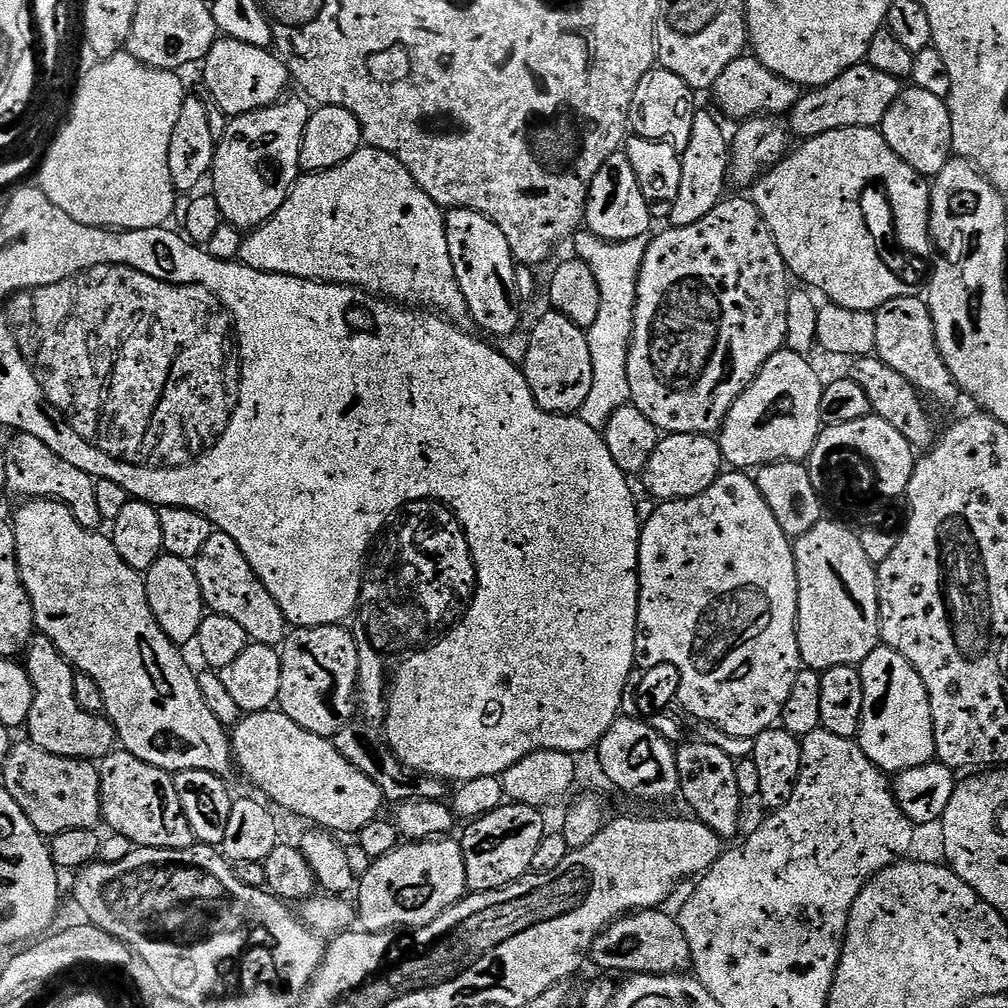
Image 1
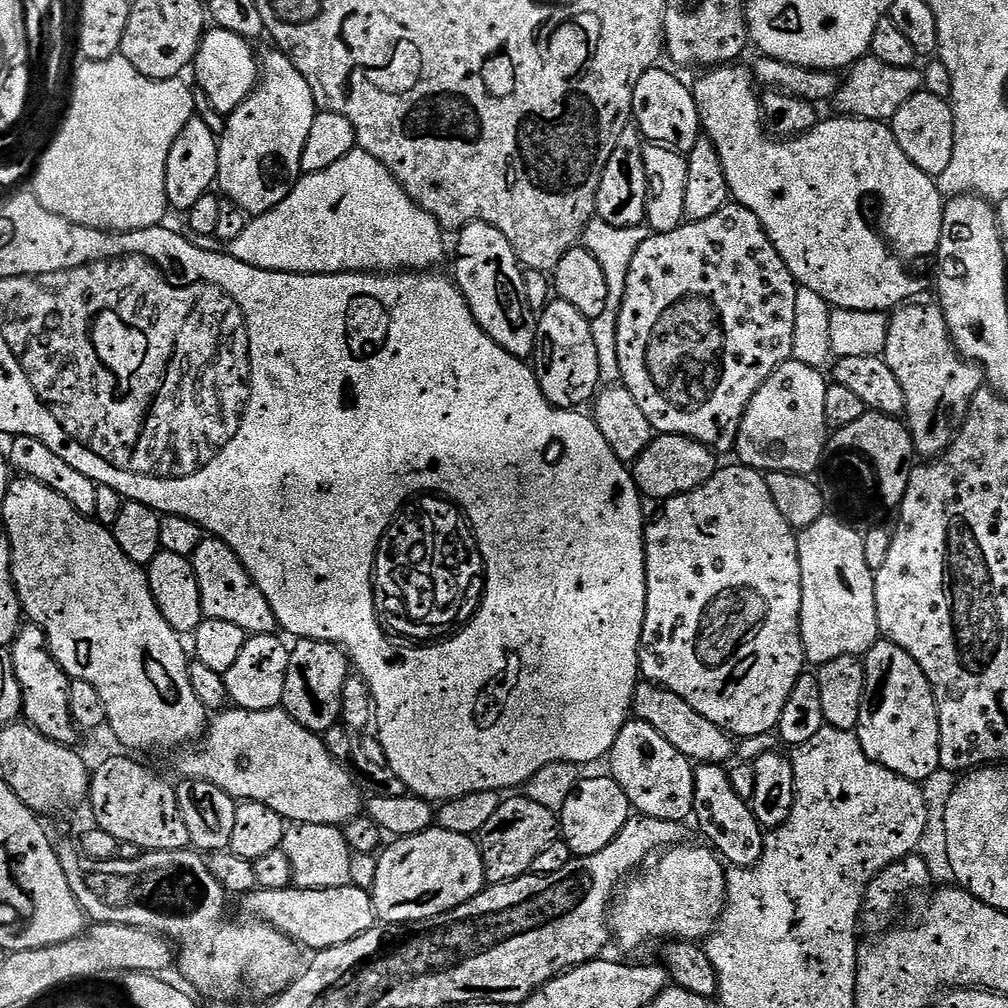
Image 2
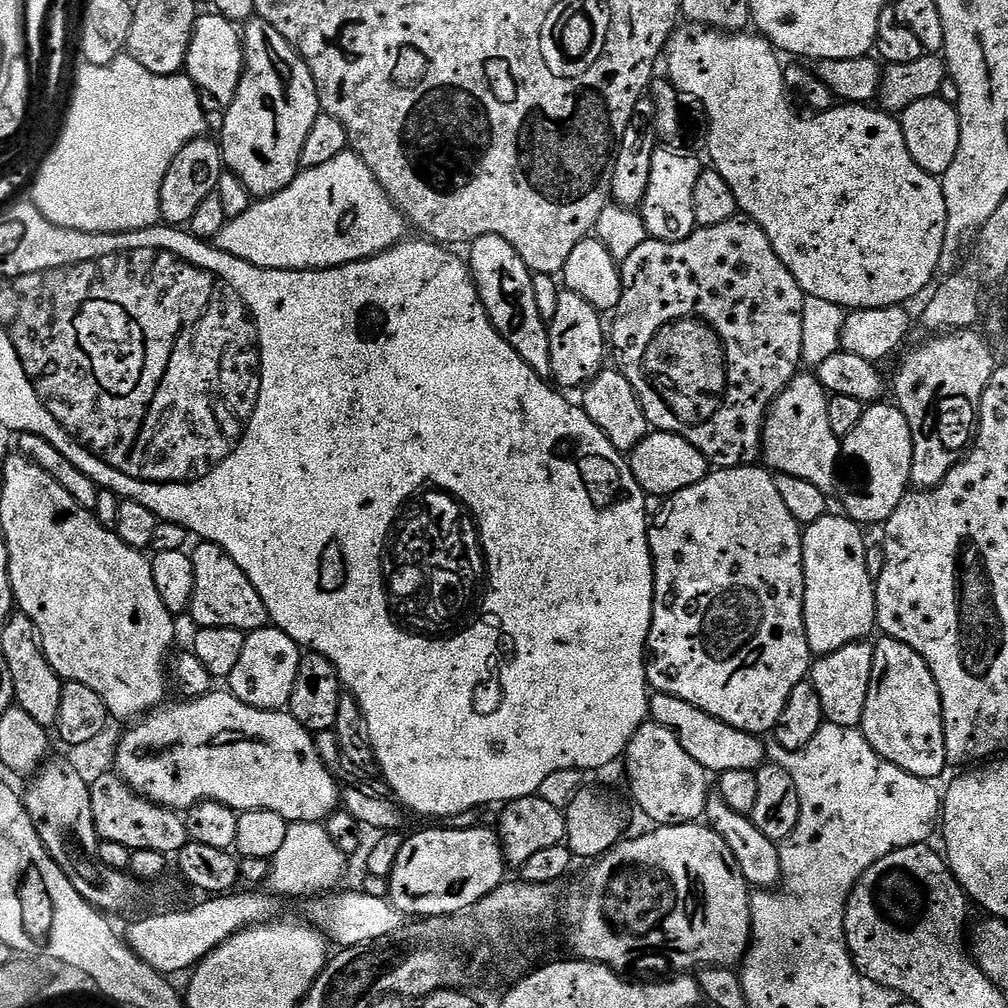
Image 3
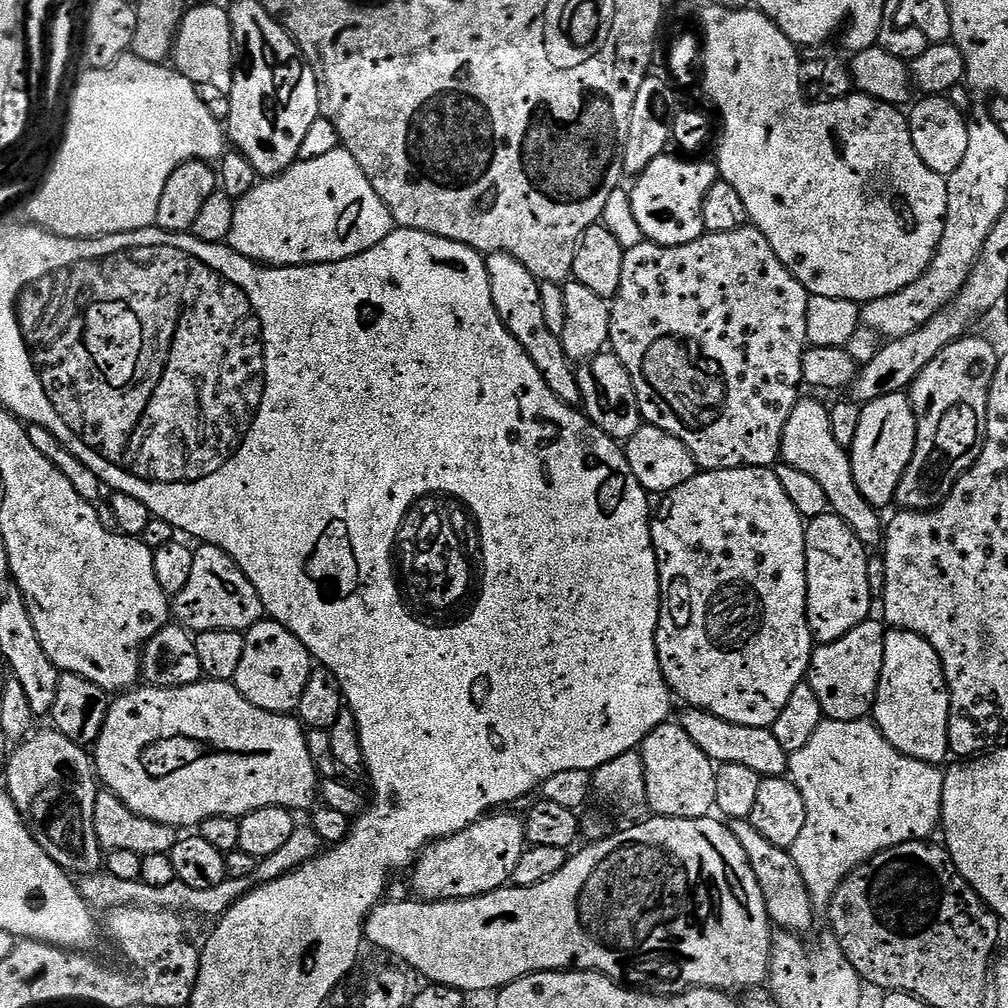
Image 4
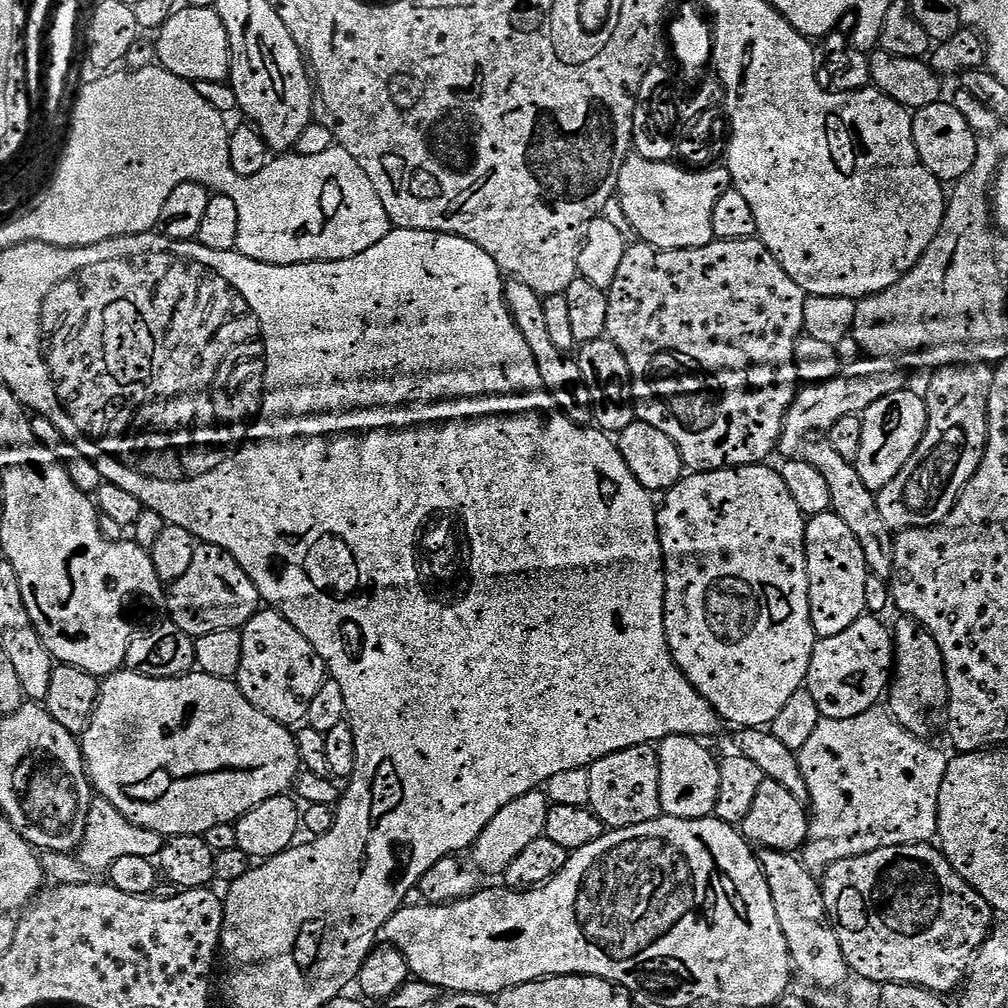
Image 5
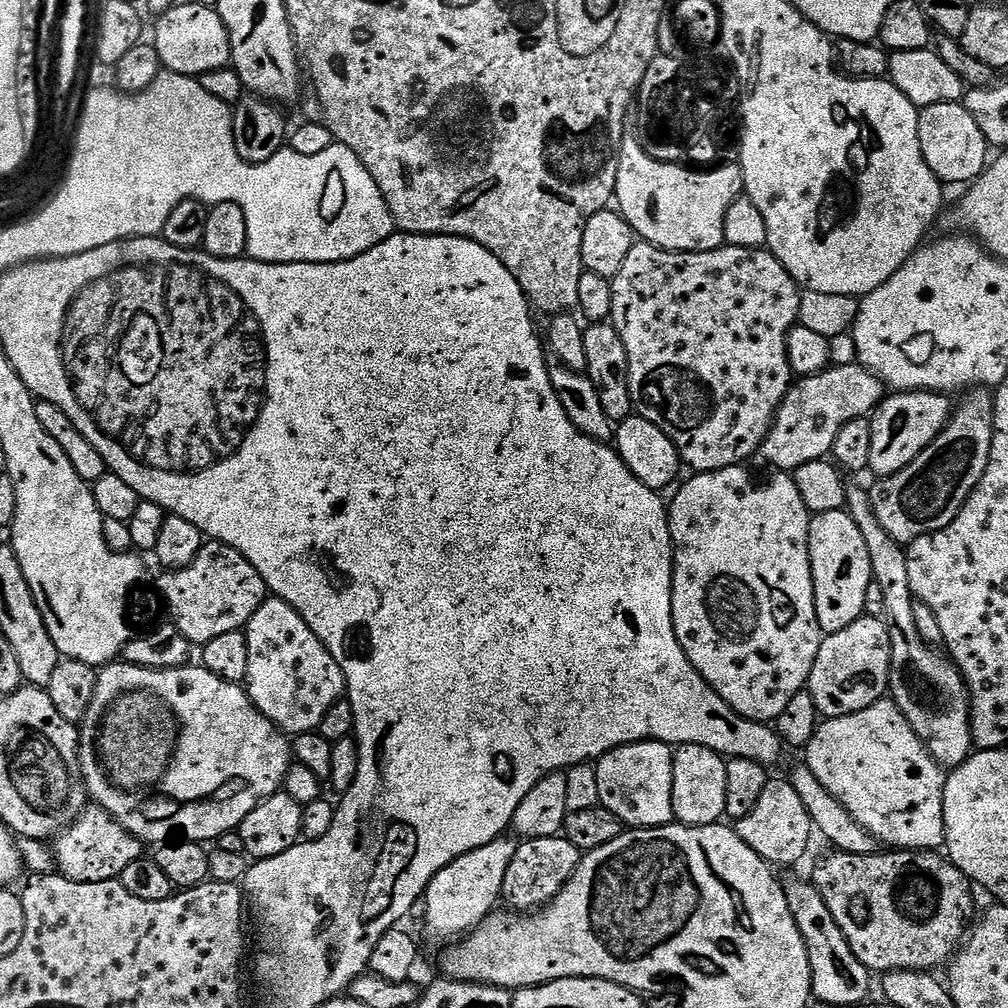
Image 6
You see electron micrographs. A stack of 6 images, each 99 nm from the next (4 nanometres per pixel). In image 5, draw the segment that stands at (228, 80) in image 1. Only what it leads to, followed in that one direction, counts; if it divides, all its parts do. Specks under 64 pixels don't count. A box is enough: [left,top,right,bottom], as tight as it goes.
[154,7,232,82]

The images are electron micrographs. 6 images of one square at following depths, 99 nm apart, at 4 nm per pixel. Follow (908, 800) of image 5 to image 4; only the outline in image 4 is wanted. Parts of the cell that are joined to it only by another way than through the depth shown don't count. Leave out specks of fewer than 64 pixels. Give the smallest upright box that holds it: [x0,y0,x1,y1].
[786,718,944,910]

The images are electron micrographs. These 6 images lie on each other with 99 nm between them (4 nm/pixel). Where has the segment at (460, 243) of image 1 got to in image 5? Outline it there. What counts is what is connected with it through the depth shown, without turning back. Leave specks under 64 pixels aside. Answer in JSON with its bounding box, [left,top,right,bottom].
[504,279,593,425]

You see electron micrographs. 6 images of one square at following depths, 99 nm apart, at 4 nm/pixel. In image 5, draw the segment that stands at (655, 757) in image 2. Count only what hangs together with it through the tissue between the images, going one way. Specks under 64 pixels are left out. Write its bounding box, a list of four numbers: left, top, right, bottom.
[659,736,720,820]

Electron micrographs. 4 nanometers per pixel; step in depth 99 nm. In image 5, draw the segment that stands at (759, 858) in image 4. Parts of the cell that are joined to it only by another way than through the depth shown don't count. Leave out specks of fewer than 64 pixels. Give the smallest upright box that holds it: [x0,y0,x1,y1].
[758,848,850,989]

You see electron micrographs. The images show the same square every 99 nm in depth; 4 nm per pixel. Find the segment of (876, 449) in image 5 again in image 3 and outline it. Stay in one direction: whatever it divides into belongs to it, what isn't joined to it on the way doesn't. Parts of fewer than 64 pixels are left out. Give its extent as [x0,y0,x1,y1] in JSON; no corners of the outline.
[842,402,914,526]

